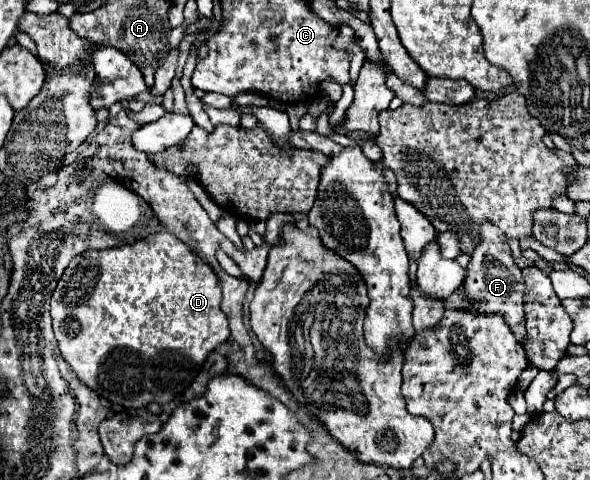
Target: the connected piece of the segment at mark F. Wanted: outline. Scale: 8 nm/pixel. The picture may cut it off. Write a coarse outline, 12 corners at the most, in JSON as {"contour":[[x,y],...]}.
{"contour":[[480,226],[462,282],[472,314],[500,314],[526,346],[524,278],[496,226]]}

